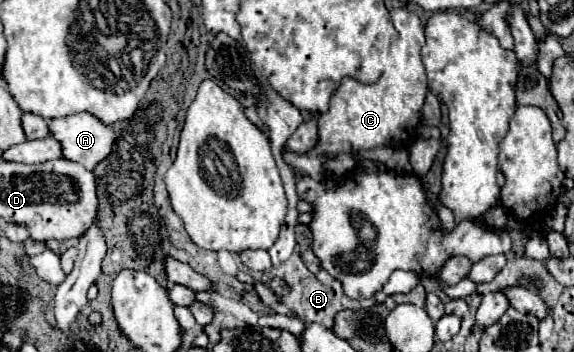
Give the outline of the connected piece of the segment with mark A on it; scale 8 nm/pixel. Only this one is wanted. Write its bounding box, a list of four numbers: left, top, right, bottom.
[49,113,115,171]

